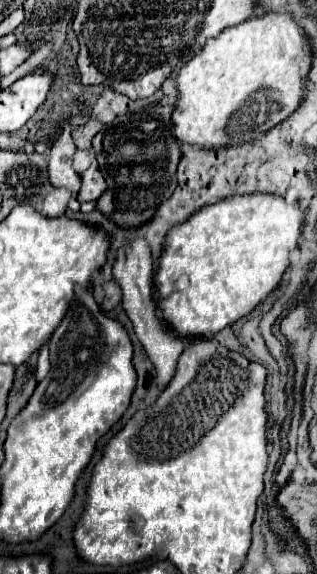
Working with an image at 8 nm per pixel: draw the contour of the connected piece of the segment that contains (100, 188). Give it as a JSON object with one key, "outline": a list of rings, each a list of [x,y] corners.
{"outline":[[[94,160],[92,166],[82,174],[82,188],[78,192],[80,202],[90,202],[98,200],[106,192],[106,180],[98,170],[98,162]]]}

